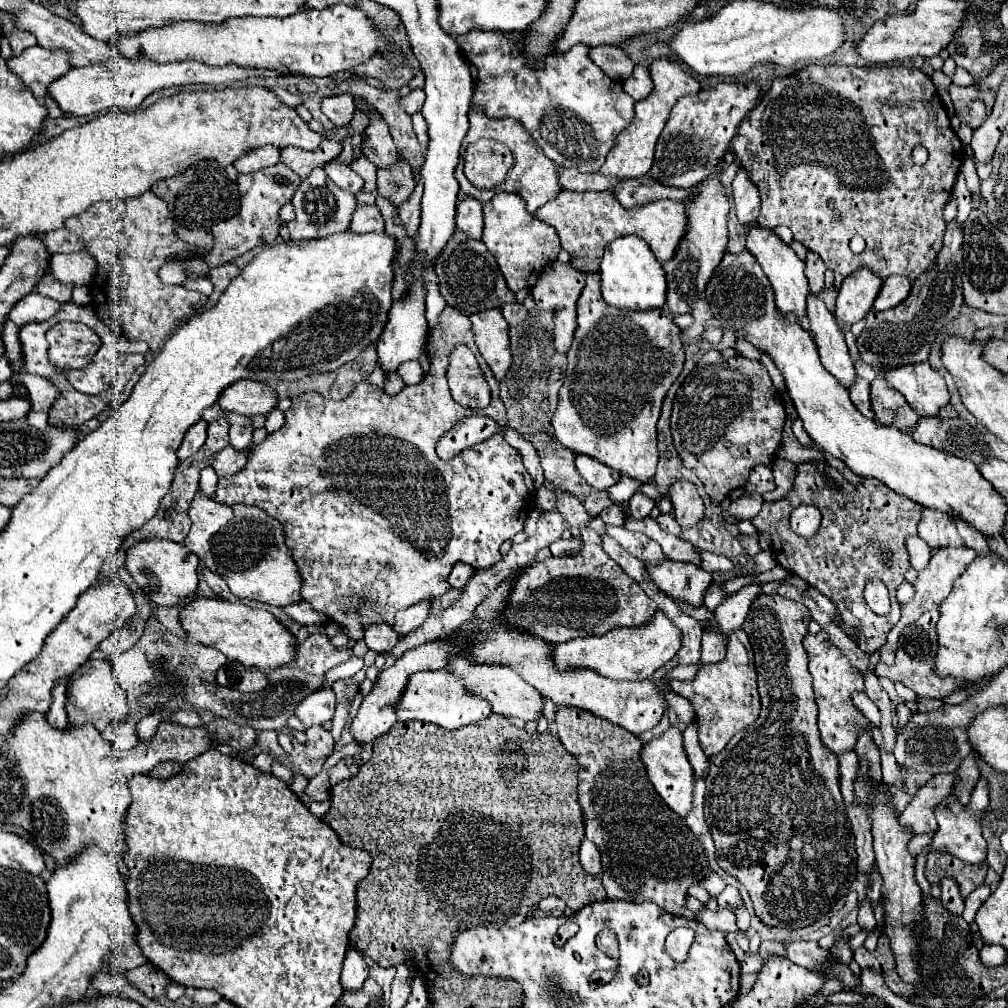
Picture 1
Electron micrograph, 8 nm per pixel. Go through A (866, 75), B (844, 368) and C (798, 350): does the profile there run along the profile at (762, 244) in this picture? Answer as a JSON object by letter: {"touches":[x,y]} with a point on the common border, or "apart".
{"A":{"touches":[763,226]},"B":{"touches":[806,312]},"C":{"touches":[768,280]}}

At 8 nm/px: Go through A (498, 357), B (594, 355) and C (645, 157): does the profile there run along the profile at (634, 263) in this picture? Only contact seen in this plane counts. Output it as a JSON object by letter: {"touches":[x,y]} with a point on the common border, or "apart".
{"A":"apart","B":{"touches":[619,307]},"C":"apart"}

